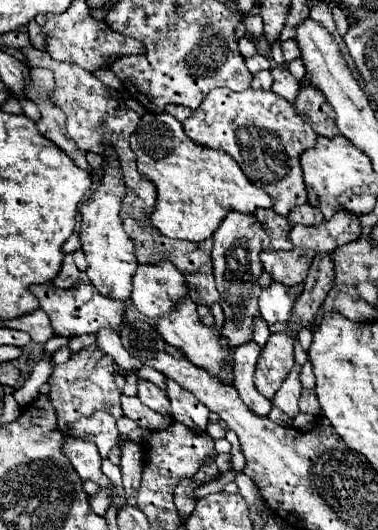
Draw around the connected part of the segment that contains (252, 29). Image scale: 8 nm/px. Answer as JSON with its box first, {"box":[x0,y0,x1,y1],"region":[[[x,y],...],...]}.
{"box":[245,16,263,40],"region":[[[245,16],[245,28],[247,28],[247,36],[251,36],[253,40],[257,40],[263,34],[263,20],[259,16]]]}

